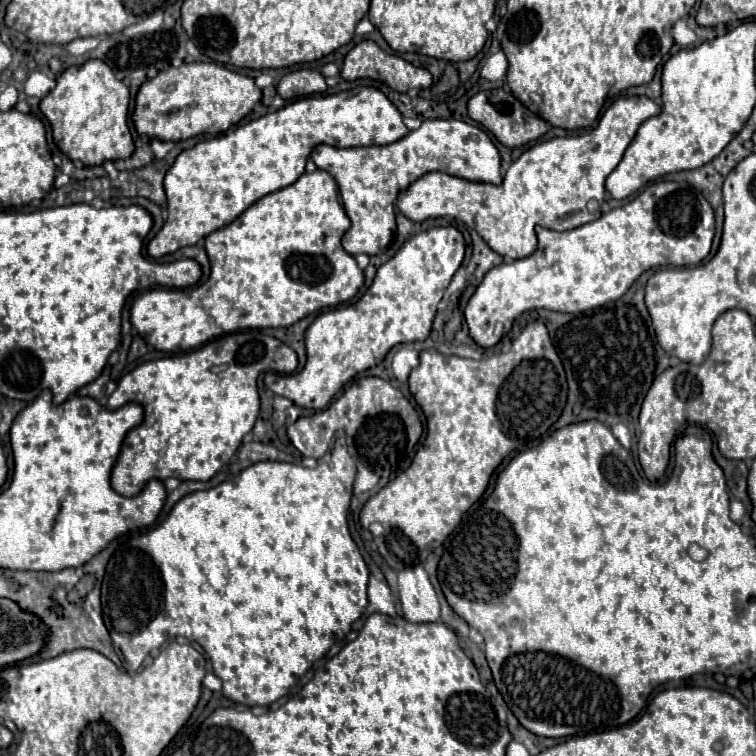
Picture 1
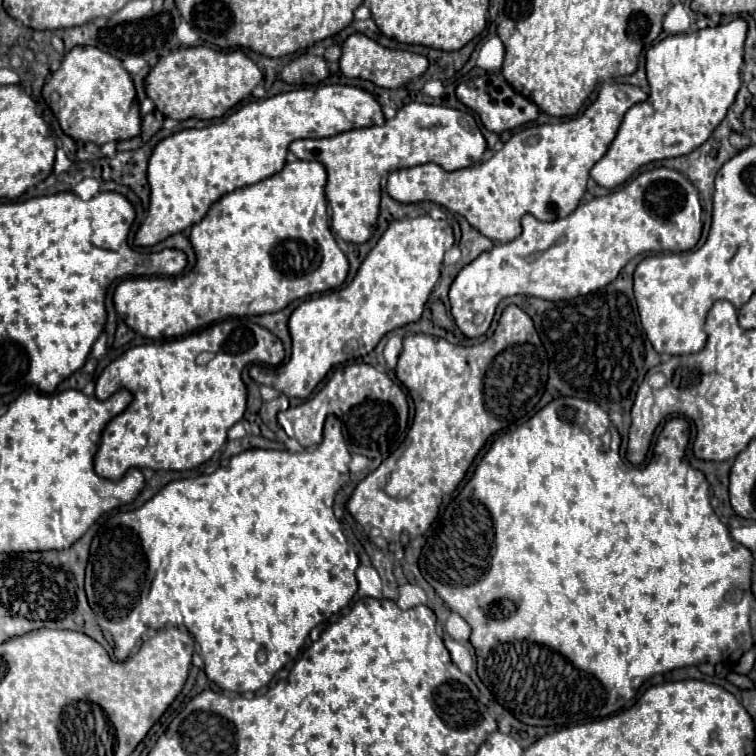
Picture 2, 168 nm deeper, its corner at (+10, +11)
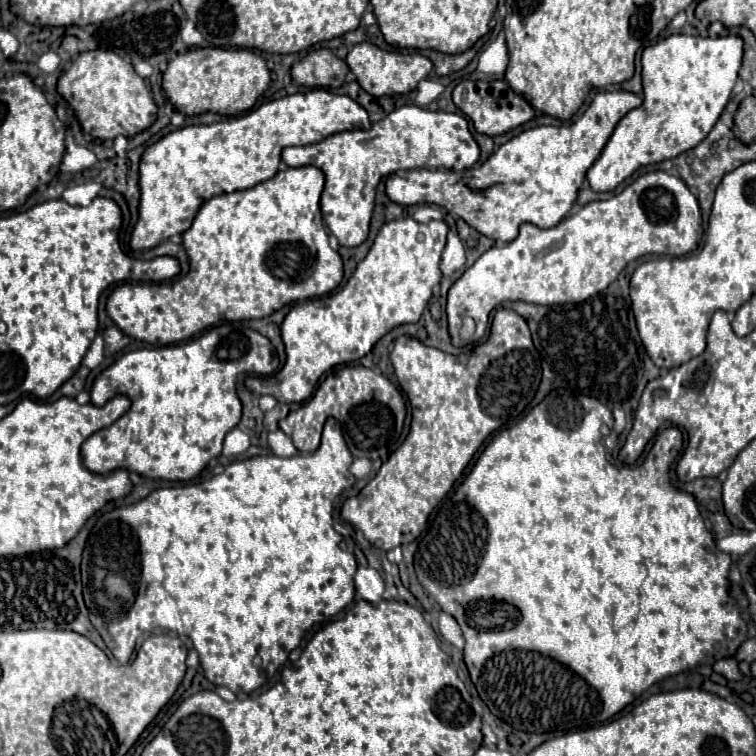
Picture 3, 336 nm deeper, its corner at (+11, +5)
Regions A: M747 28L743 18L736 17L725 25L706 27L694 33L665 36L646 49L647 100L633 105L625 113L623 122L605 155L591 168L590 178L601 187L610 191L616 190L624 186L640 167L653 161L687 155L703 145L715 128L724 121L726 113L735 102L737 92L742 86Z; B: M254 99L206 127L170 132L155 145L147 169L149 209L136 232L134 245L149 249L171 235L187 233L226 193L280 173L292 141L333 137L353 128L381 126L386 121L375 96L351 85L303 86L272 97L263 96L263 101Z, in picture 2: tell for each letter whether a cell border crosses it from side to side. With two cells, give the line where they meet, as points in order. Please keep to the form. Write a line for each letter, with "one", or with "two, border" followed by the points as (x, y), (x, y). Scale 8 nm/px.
A: one
B: one

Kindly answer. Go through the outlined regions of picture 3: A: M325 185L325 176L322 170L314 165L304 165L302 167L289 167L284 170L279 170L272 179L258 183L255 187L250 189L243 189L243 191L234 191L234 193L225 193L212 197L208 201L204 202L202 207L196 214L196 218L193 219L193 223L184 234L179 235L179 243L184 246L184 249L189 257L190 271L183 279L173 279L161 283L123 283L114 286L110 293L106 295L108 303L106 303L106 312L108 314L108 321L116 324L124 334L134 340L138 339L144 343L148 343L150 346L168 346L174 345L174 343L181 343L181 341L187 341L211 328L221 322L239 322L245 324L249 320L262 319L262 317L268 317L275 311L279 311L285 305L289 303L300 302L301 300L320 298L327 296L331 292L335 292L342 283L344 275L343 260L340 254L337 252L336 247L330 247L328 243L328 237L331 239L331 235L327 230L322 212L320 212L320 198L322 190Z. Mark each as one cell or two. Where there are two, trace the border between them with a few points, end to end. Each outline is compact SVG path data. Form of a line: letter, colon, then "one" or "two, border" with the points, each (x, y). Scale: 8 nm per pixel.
A: one

